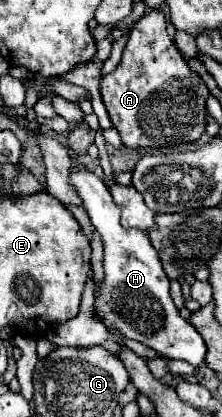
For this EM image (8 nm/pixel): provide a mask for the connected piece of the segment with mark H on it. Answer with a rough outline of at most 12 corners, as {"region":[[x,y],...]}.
{"region":[[69,185],[103,241],[95,317],[159,355],[203,365],[147,233],[123,229],[107,185]]}

